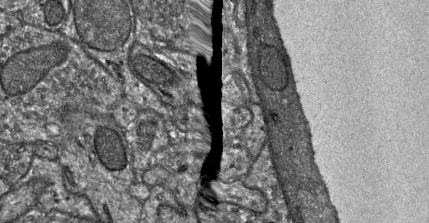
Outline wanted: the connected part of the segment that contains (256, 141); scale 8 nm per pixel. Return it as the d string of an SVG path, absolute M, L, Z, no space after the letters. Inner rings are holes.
M254 81L248 82L247 86L252 117L250 122L242 129L241 138L244 140L249 155L253 160L258 156L267 141L267 126Z

